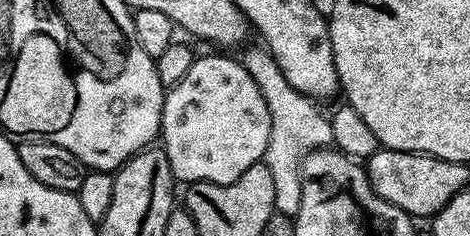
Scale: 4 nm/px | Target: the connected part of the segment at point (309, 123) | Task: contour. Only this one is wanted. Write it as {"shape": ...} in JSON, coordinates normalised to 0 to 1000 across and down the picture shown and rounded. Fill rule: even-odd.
{"shape":[[[532,203],[511,237],[515,275],[545,347],[557,390],[562,432],[574,487],[574,581],[562,691],[579,720],[579,775],[587,784],[587,856],[583,890],[613,919],[628,919],[638,890],[638,788],[643,784],[643,678],[657,644],[674,627],[700,627],[711,606],[702,492],[685,479],[674,436],[662,411],[638,398],[596,314],[596,280],[564,212],[545,220]]]}

